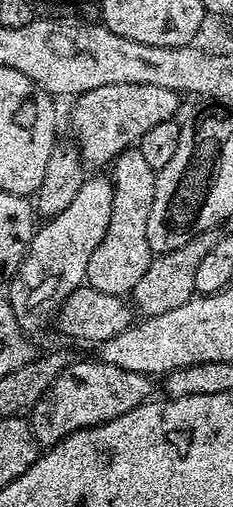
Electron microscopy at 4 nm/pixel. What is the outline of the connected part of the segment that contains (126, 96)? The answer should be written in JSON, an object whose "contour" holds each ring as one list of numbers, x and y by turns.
{"contour":[[107,84,103,88,95,88,86,94,76,95,73,106,73,130,77,133,76,149,81,151,81,157,90,167,112,163,117,155,140,143,142,136,155,124,172,122,178,117,177,109,183,102,182,95,171,88,159,88,155,84]]}

